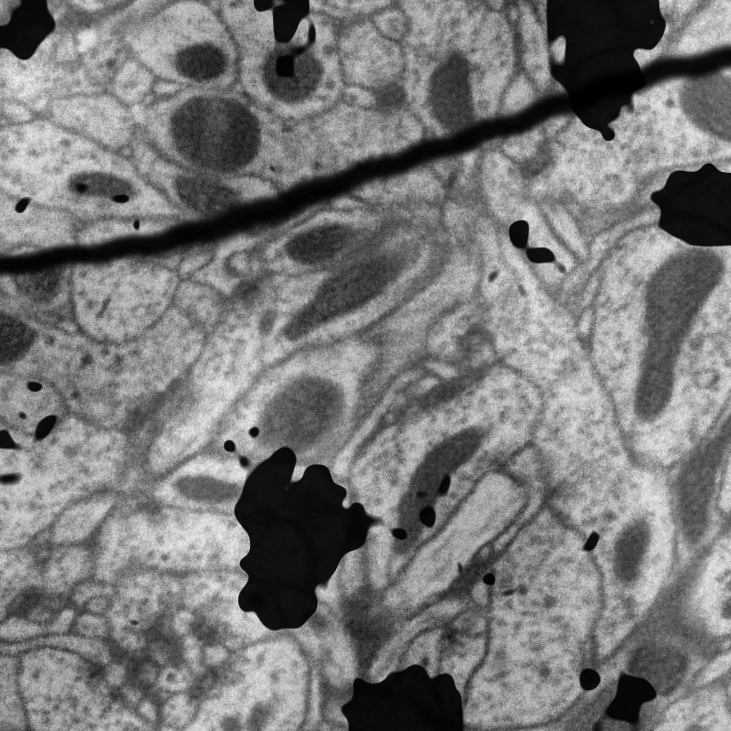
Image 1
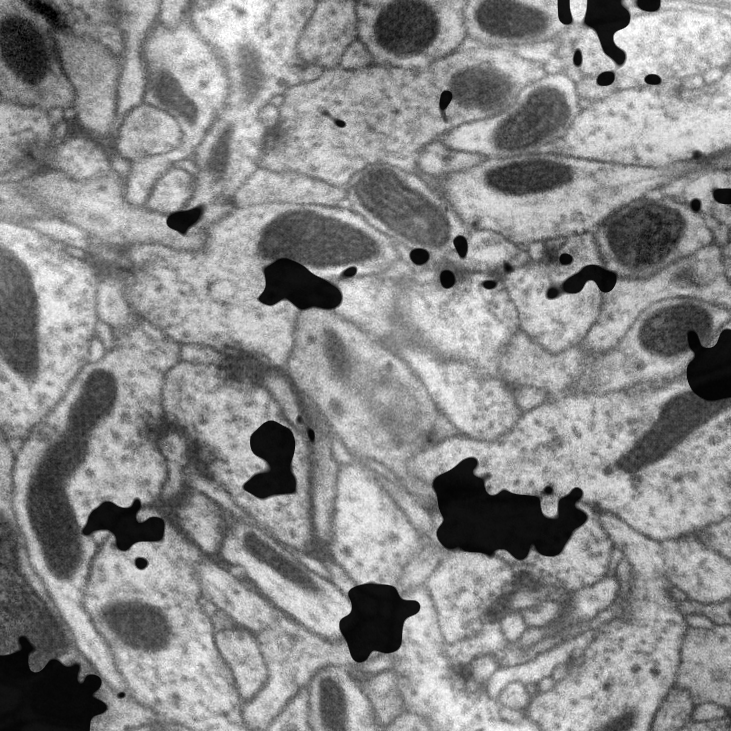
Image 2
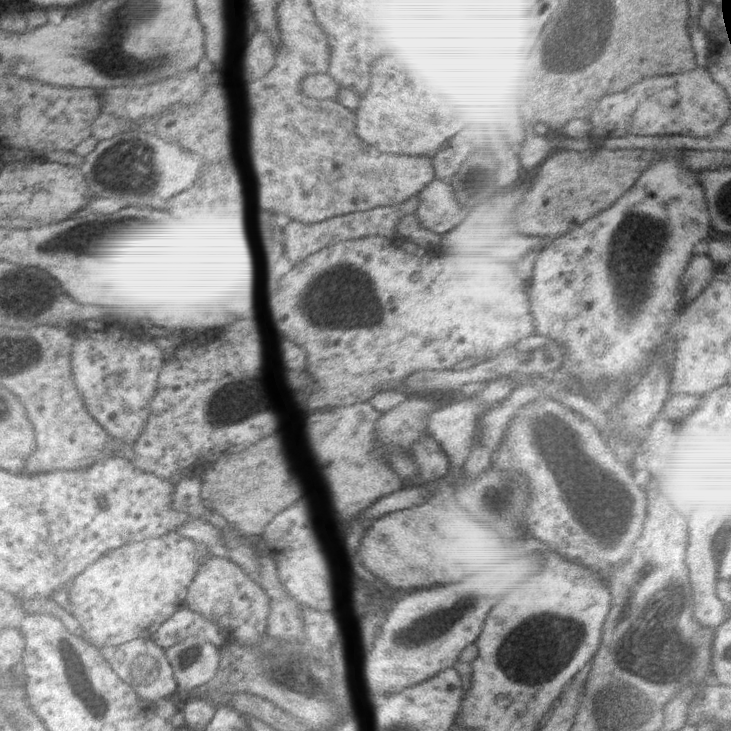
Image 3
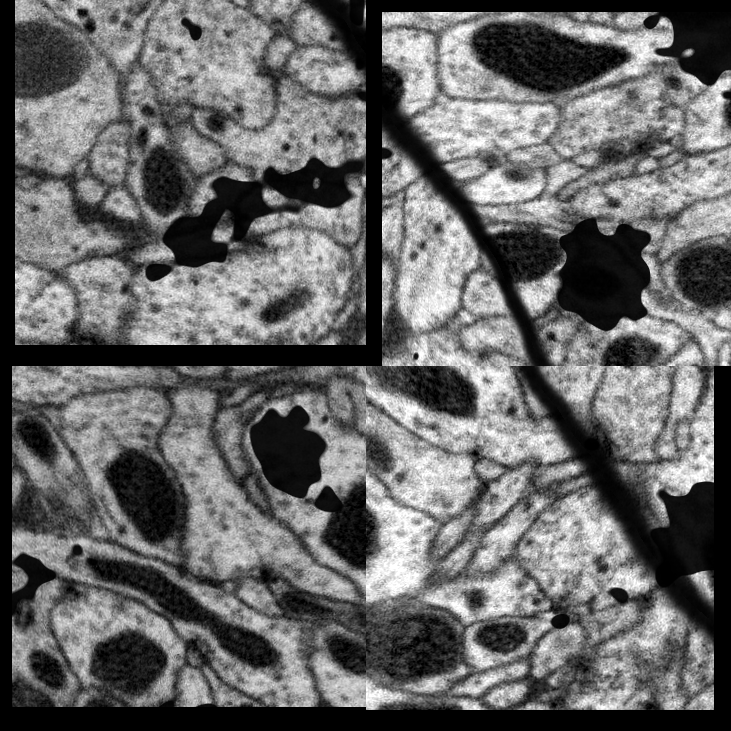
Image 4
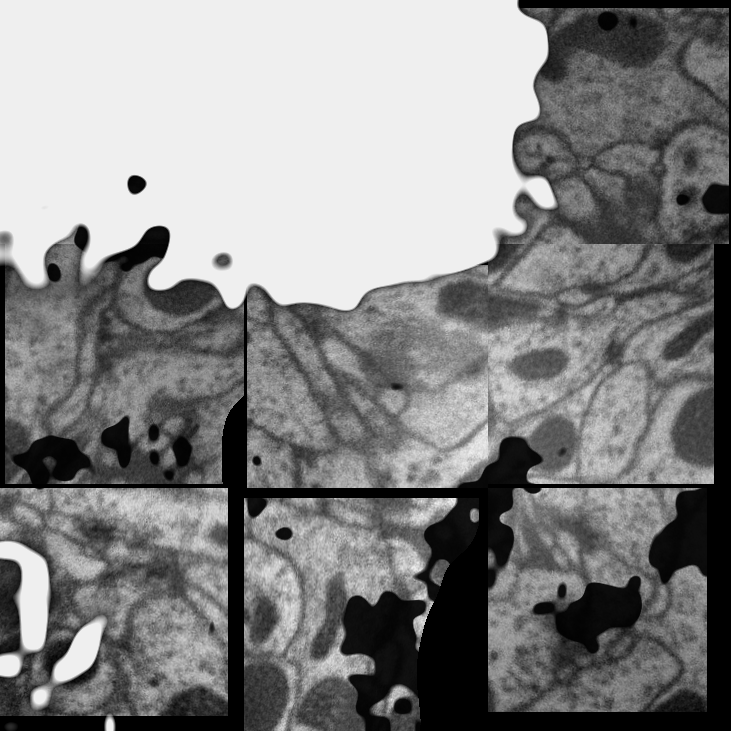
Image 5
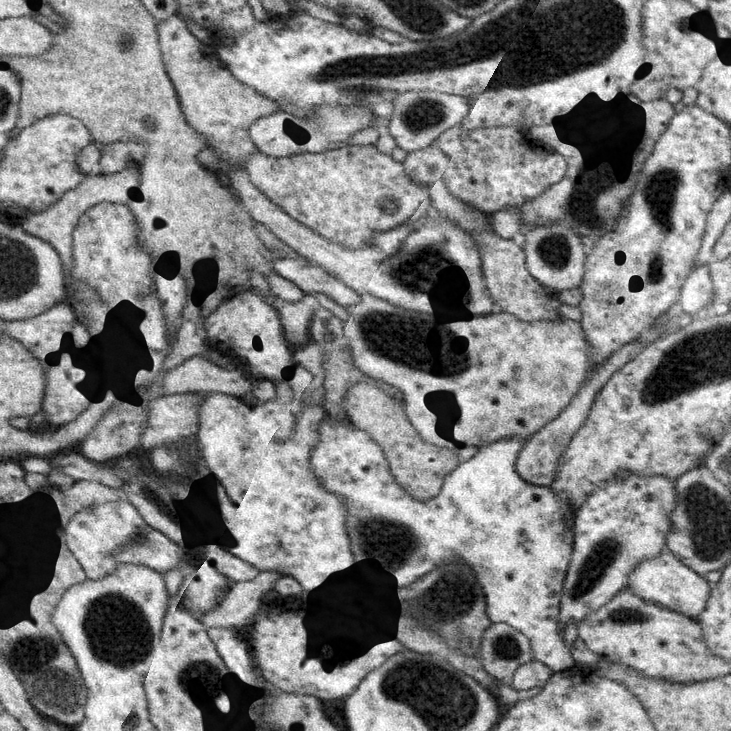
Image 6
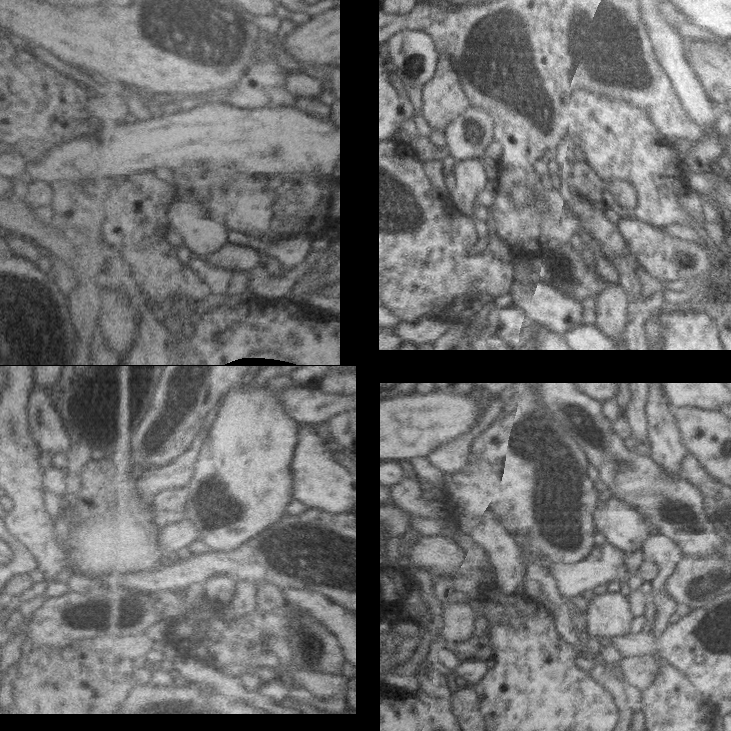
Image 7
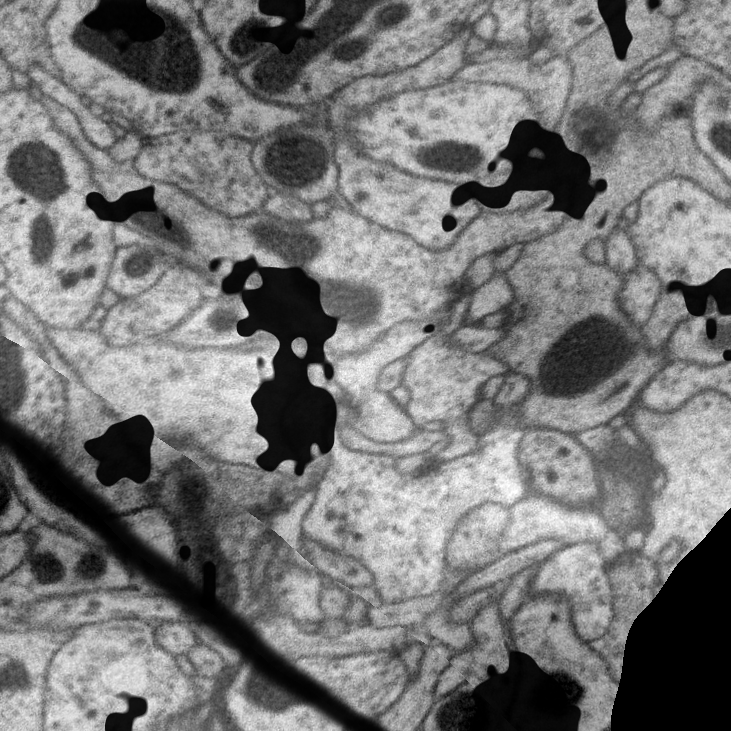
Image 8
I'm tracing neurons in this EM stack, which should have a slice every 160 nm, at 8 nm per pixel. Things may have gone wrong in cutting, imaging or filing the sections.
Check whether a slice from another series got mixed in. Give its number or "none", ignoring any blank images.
7

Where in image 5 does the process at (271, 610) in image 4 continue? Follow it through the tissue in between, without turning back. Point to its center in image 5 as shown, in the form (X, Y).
(38, 351)

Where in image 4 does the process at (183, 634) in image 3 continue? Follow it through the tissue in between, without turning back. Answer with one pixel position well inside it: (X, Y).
(357, 513)

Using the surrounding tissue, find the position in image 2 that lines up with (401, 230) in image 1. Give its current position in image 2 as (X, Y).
(287, 230)

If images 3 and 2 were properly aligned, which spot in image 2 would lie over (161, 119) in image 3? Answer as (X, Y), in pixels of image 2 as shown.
(514, 70)

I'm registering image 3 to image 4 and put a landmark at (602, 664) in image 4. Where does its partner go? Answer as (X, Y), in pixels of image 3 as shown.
(119, 694)

